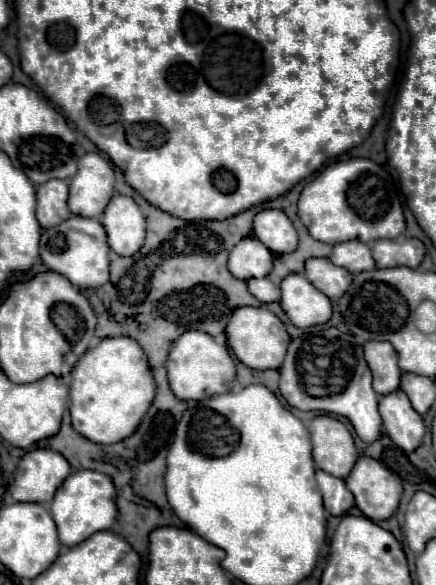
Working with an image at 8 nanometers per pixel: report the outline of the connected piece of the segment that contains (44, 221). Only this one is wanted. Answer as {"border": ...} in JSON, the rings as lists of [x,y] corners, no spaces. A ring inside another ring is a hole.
{"border":[[[49,179],[37,187],[37,221],[43,229],[55,227],[63,223],[63,219],[71,217],[67,207],[67,191],[69,185],[63,179]]]}

